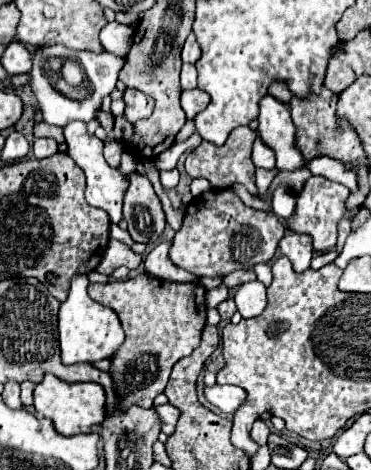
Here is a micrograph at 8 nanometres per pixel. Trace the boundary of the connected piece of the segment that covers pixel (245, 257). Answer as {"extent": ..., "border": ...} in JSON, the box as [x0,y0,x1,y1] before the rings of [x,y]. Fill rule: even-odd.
{"extent":[170,188,284,276],"border":[[[210,188],[204,194],[196,196],[188,206],[186,206],[186,216],[182,228],[176,232],[170,248],[170,260],[192,272],[194,276],[226,276],[234,270],[250,270],[254,264],[268,262],[272,260],[280,238],[284,236],[284,224],[280,222],[278,216],[272,212],[258,212],[246,204],[242,204],[240,198],[228,198],[228,196],[238,196],[230,188]]]}

